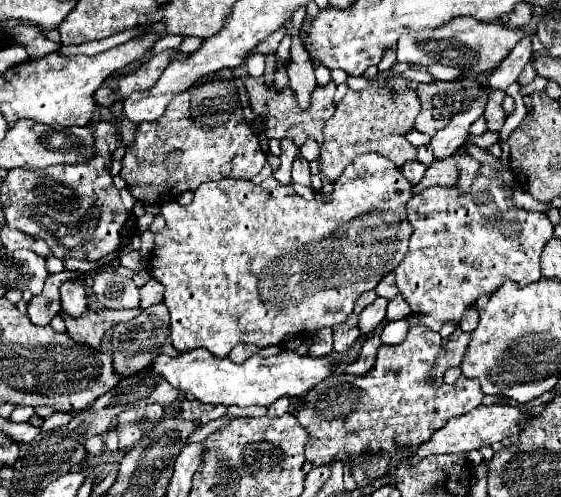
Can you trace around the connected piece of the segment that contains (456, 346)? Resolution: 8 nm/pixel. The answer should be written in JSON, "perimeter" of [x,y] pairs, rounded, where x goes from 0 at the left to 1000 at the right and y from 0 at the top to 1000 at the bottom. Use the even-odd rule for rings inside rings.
{"perimeter":[[[822,668],[822,676],[815,684],[804,684],[797,692],[793,704],[786,704],[783,720],[779,720],[779,736],[772,744],[772,761],[779,773],[786,773],[790,765],[790,748],[800,740],[800,736],[818,736],[829,708],[832,708],[832,696],[836,696],[836,676],[840,668]]]}

